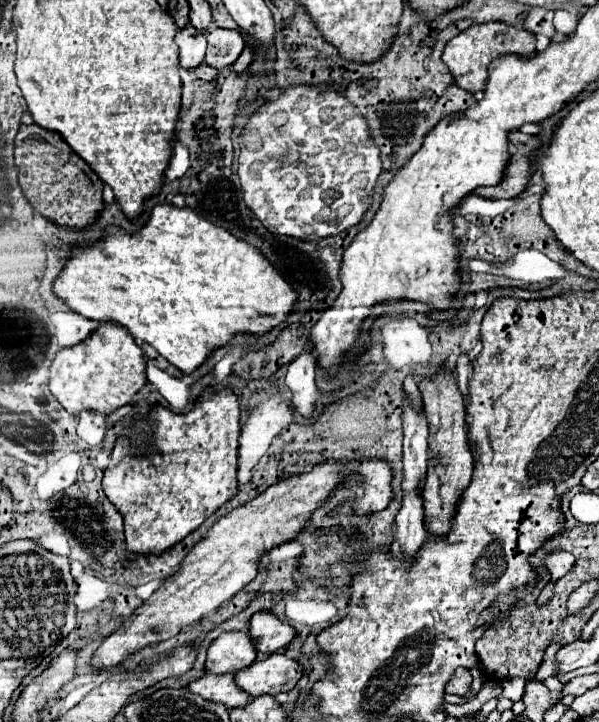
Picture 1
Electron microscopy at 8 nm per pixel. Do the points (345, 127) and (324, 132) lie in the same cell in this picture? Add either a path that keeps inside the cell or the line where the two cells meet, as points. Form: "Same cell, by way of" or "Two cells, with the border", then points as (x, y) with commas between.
Same cell, by way of (328, 135)

